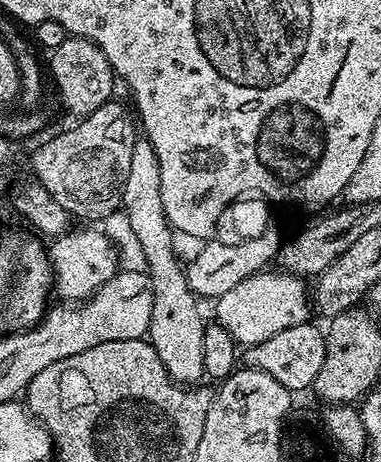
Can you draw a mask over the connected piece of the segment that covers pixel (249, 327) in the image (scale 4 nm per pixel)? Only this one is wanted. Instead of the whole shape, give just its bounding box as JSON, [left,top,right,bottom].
[216,272,312,347]

